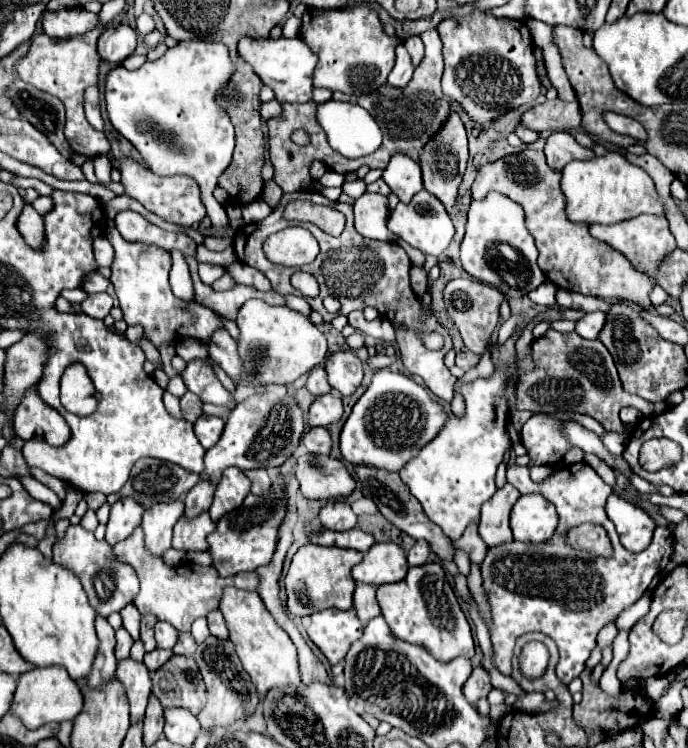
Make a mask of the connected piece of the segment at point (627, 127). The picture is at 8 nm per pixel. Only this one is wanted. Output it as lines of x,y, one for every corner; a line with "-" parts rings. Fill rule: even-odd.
604,113
604,121
608,123
608,127
616,133
624,133
624,135
632,135
634,139
644,139
646,133
644,133
644,127
640,127
634,119
630,117
624,117
624,115
618,115
618,113

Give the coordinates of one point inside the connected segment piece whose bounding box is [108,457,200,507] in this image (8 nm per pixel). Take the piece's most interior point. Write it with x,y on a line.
152,481

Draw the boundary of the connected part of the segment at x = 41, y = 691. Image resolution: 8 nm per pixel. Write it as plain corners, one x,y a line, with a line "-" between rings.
36,667
18,677
14,699
10,703
10,713
16,715
28,729
38,729
46,723
72,721
82,711
82,691
68,677
64,667

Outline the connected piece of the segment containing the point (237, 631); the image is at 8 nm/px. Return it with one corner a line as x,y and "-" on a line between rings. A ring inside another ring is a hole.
228,587
220,599
220,611
226,619
230,641
236,647
236,655
242,661
242,667
248,671
254,687
260,695
274,687
298,687
300,673
298,673
298,659
296,647
290,641
288,633
276,623
276,619
268,613
266,605
260,601
256,591
244,591
238,587

